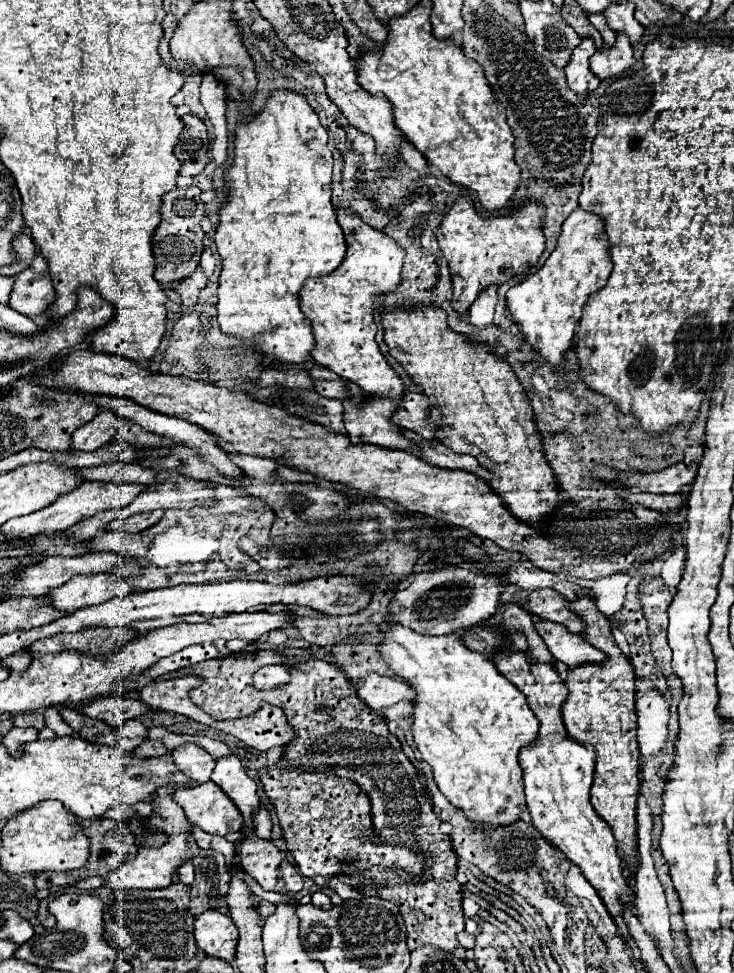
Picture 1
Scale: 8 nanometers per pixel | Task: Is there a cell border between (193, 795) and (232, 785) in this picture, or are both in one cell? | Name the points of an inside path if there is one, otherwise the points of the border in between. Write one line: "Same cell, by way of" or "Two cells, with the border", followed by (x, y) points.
Two cells, with the border (210, 781), (220, 786), (238, 807), (238, 810), (240, 810), (244, 817), (244, 826), (246, 828)

